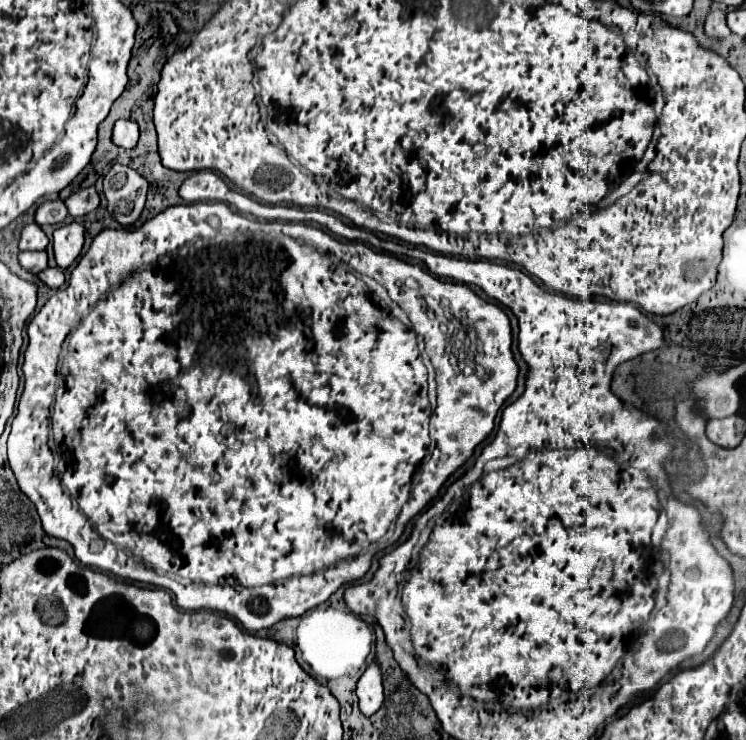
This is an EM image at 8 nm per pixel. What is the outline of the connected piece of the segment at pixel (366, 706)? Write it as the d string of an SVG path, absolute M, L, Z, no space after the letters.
M376 663L368 665L368 669L364 671L364 675L358 681L358 703L360 703L360 711L364 715L374 715L382 701L384 701L384 691L382 691L382 675L380 675L380 667Z

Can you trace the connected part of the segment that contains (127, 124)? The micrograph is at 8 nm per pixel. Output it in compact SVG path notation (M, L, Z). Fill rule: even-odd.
M120 119L114 125L112 133L112 143L120 149L134 149L138 143L138 125L134 121Z

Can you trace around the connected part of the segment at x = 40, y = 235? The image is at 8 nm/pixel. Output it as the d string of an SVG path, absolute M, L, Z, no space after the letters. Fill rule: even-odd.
M32 223L24 227L20 237L20 251L42 251L46 249L46 245L48 245L48 237L40 229L40 225Z

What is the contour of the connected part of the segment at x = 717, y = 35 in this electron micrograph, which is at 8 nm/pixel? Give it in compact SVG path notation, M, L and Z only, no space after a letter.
M712 11L706 17L706 35L712 39L726 39L726 35L730 35L724 11Z

